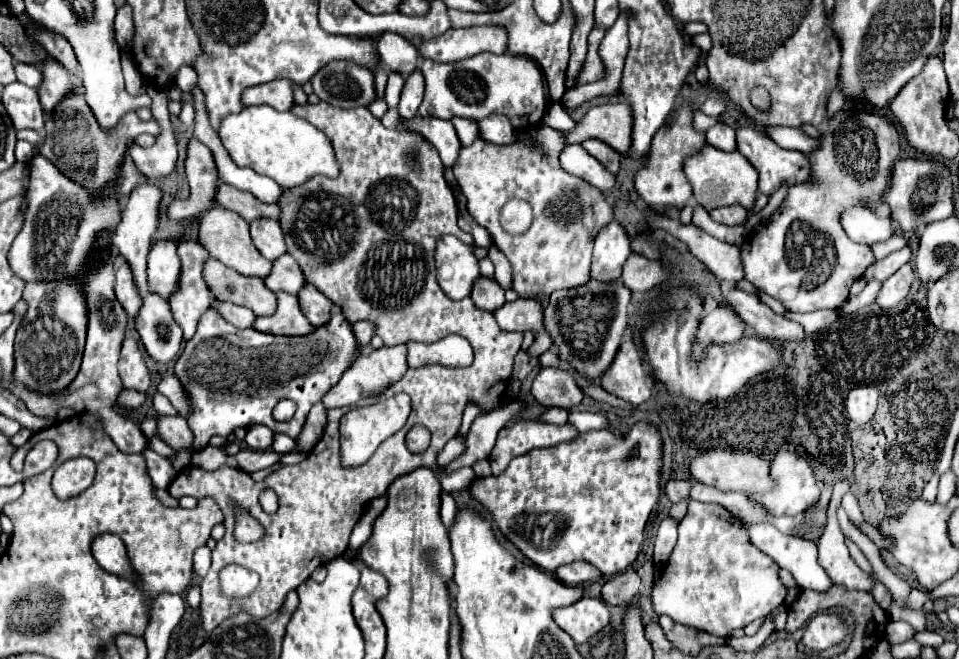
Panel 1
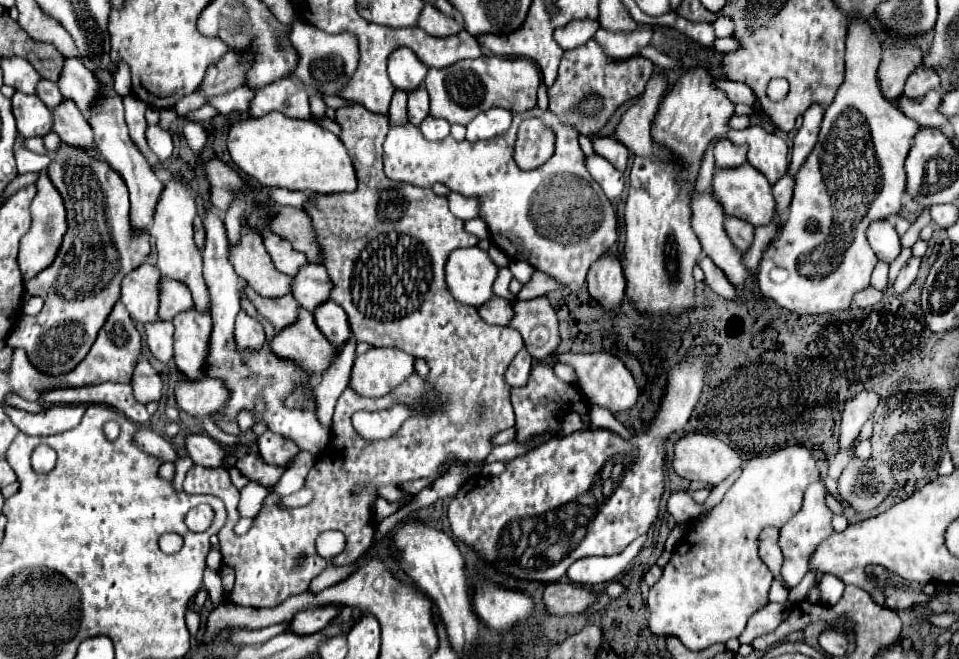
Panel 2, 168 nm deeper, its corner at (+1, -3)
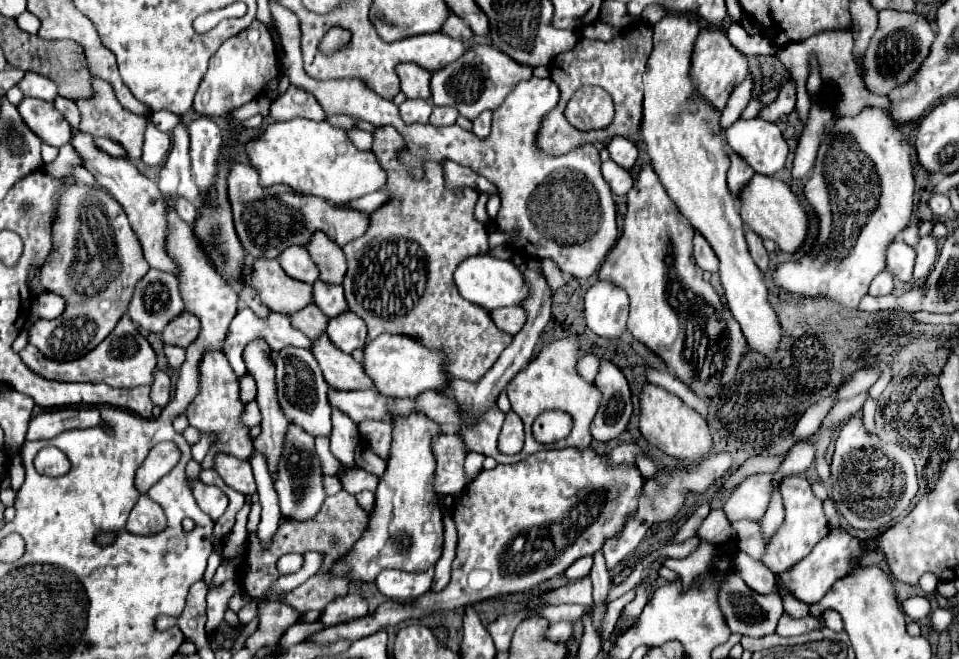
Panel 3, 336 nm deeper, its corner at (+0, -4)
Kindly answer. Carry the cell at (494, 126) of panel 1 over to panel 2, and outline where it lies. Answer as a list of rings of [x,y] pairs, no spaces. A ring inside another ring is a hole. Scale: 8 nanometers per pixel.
[[[490,109],[490,113],[480,113],[470,125],[466,139],[468,141],[482,141],[502,135],[512,125],[512,113],[506,109]]]

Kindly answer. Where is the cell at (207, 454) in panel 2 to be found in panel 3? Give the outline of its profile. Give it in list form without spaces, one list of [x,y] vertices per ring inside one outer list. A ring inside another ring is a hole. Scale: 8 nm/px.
[[[219,454],[219,458],[215,458],[215,470],[225,480],[225,484],[231,486],[233,490],[245,496],[253,496],[257,492],[257,484],[249,462],[243,462],[229,454],[223,454],[223,456]]]

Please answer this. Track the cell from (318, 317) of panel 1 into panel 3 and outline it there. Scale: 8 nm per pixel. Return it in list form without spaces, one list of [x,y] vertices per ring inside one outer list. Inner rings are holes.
[[[347,312],[347,314],[341,314],[339,318],[331,318],[331,326],[327,328],[327,336],[339,350],[351,354],[357,348],[365,348],[367,326],[357,314]]]

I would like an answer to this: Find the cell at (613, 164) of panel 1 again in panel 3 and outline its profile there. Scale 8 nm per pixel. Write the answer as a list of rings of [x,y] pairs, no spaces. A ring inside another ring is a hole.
[[[621,136],[613,138],[613,140],[609,142],[607,150],[609,150],[609,154],[611,154],[611,160],[613,160],[613,162],[617,162],[619,166],[627,168],[627,170],[629,170],[629,168],[633,168],[635,160],[637,160],[637,156],[639,156],[637,146],[635,146],[631,140],[621,138]]]

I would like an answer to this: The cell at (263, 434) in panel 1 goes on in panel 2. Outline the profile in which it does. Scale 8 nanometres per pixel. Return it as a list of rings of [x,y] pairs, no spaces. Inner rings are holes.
[[[266,431],[256,439],[258,453],[266,463],[274,463],[280,467],[288,467],[288,461],[300,451],[292,441],[286,441],[286,437],[280,437],[276,433]]]

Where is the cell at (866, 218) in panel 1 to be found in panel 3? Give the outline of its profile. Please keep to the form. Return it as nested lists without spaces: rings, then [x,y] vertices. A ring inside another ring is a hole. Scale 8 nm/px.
[[[895,240],[887,250],[887,270],[901,282],[911,282],[915,250],[907,246],[903,240]]]

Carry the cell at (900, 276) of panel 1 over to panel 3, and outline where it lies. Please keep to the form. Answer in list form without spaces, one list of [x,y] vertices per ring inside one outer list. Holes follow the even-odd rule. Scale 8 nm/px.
[[[923,236],[921,242],[915,246],[917,262],[915,262],[915,280],[927,278],[937,262],[937,238],[935,236]]]

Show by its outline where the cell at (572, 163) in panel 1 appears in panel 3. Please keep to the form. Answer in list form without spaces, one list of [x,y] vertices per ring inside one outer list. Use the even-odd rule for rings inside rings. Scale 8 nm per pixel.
[[[607,160],[607,162],[601,164],[601,174],[603,174],[603,178],[607,180],[607,184],[611,186],[613,194],[623,196],[623,194],[627,194],[627,192],[631,190],[631,186],[633,186],[633,178],[631,178],[629,170],[617,166],[613,160]]]

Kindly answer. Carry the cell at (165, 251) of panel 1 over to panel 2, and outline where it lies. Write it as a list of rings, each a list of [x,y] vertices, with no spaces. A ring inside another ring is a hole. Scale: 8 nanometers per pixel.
[[[162,277],[158,281],[158,291],[160,291],[160,307],[158,307],[158,317],[164,321],[172,321],[176,313],[186,311],[194,305],[190,289],[182,281]]]

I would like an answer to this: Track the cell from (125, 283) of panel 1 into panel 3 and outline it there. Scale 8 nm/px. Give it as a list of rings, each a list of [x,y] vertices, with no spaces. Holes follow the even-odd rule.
[[[149,270],[143,280],[139,280],[127,314],[143,330],[161,332],[171,318],[177,318],[183,310],[177,276]]]

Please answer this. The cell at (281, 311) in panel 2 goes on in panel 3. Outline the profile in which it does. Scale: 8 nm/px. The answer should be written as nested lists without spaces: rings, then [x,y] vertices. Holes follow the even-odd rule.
[[[315,304],[307,306],[307,310],[301,310],[299,314],[293,314],[289,318],[291,318],[291,324],[297,330],[303,330],[303,334],[307,334],[307,338],[311,340],[317,340],[321,334],[327,332],[329,318]]]

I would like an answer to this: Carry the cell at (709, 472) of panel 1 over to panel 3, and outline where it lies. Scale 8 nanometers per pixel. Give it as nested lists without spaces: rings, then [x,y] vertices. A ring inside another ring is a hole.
[[[649,382],[639,394],[639,432],[649,444],[657,446],[665,454],[691,462],[703,460],[703,456],[711,452],[713,444],[707,422],[693,408],[689,408],[679,396],[671,394],[669,390]]]

